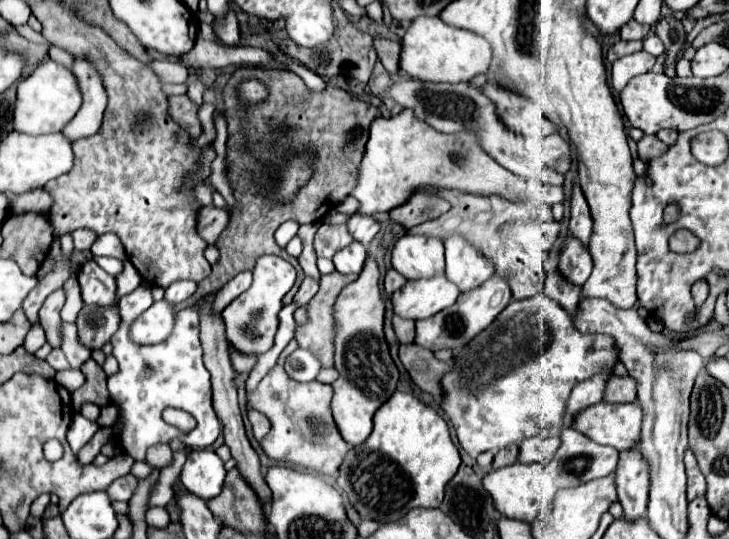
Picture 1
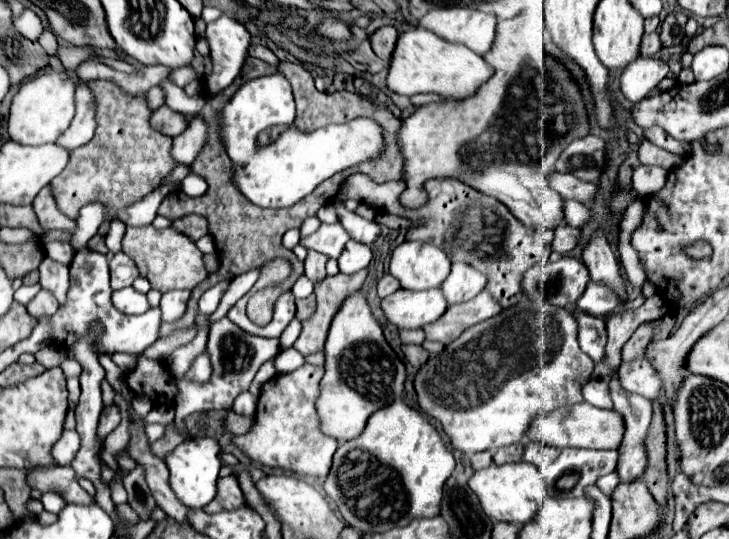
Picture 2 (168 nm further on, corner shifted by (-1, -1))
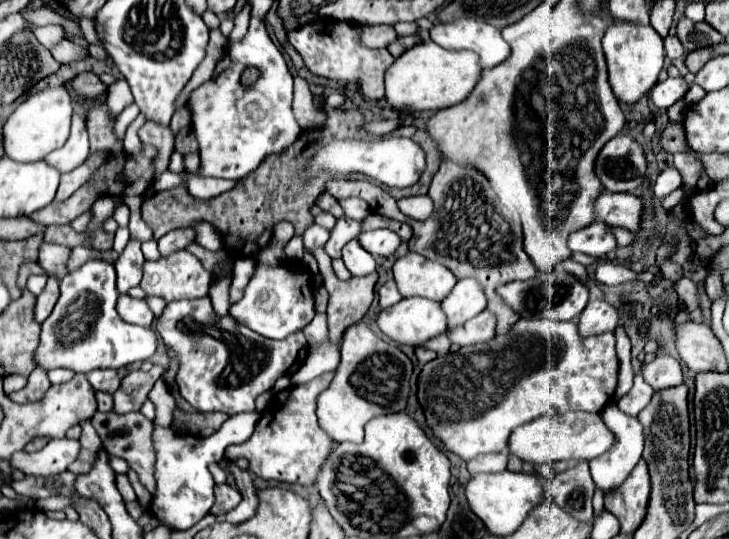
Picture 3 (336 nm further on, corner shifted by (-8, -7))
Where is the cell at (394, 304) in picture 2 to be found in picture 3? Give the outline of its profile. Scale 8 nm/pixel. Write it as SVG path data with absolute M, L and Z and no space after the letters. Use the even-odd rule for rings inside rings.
M403 298L377 316L379 330L405 346L423 346L423 342L447 330L447 318L439 302L429 298Z

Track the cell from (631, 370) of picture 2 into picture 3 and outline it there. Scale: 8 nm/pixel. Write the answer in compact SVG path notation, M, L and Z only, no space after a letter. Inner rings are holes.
M661 352L651 364L647 364L643 368L645 380L655 388L655 390L663 390L663 388L671 388L671 386L679 386L683 384L683 370L681 370L681 362L665 352Z

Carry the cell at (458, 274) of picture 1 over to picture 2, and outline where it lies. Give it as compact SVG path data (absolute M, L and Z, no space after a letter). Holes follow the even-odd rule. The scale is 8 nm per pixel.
M452 262L452 270L448 278L442 282L442 292L448 304L458 304L474 298L478 292L486 288L488 278L464 262Z

